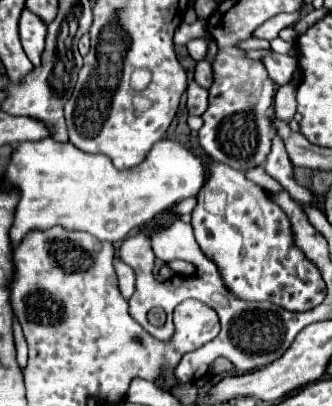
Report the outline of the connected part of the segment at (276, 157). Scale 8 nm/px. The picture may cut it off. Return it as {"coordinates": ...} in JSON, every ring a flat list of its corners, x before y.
{"coordinates":[[273,137,273,147,271,147,271,153,267,157,267,163,265,163,265,171,267,175,271,175,277,183,283,185,283,189,297,201,301,203,309,203,313,205,313,195,295,183,293,179,293,165,285,153,285,147,283,147,283,141,279,137]]}

